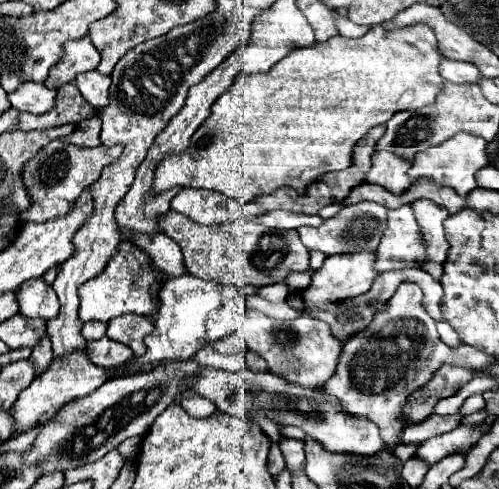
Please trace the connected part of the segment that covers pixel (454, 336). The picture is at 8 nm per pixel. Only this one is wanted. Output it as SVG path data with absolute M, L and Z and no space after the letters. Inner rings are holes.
M440 321L436 327L438 327L438 333L440 333L440 339L442 339L446 345L450 345L450 347L458 347L458 343L460 343L458 333L456 333L446 321Z

